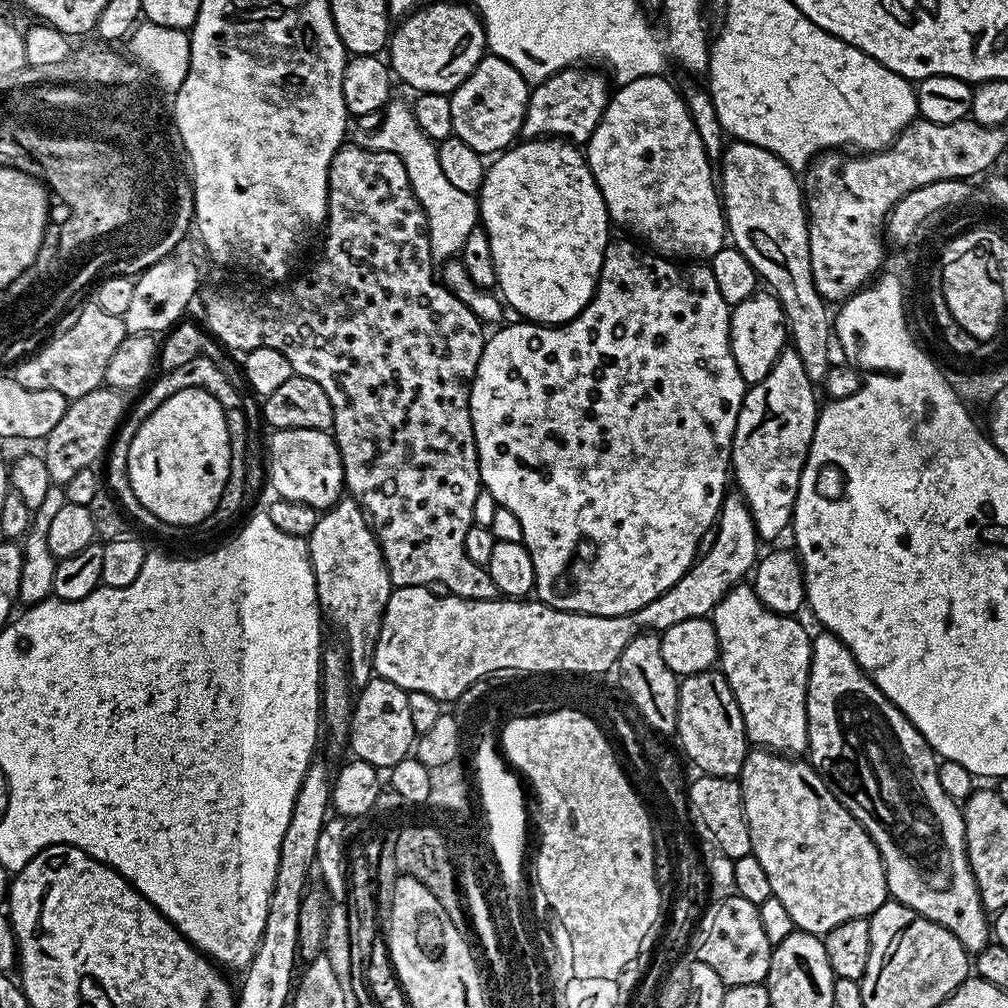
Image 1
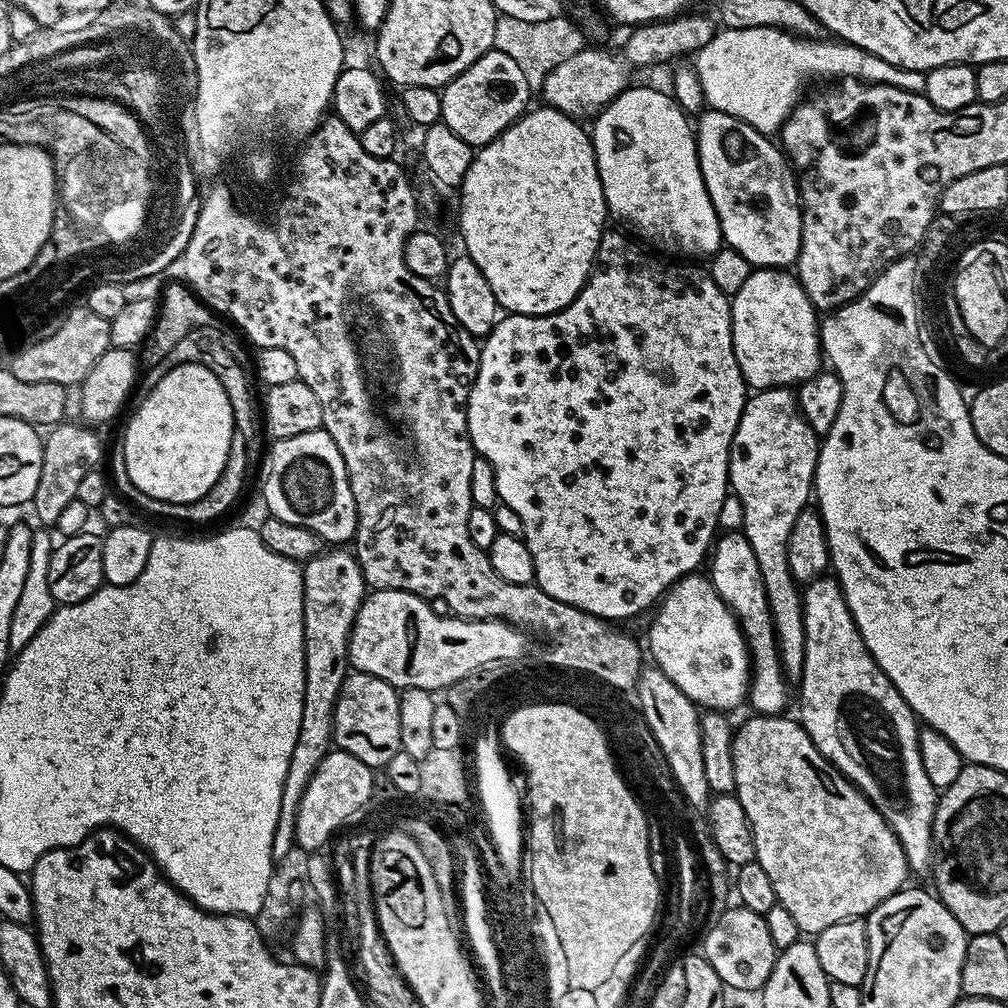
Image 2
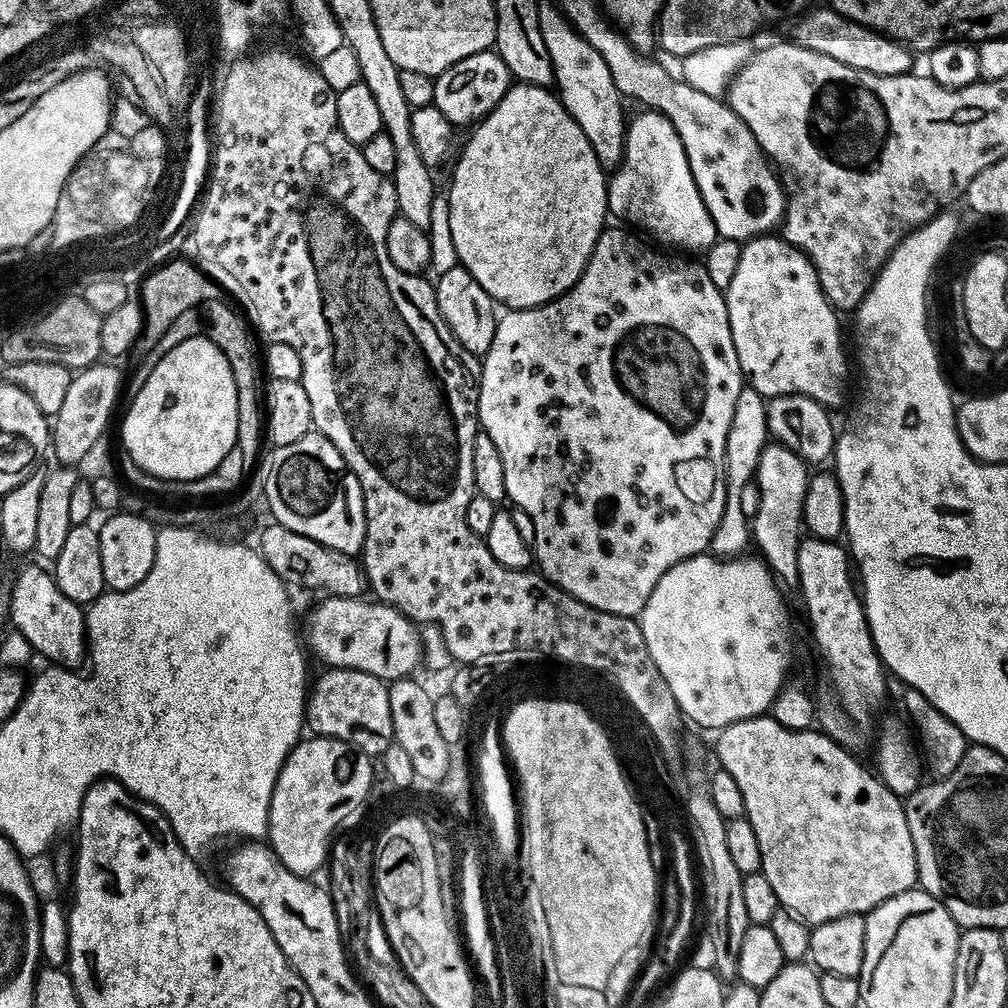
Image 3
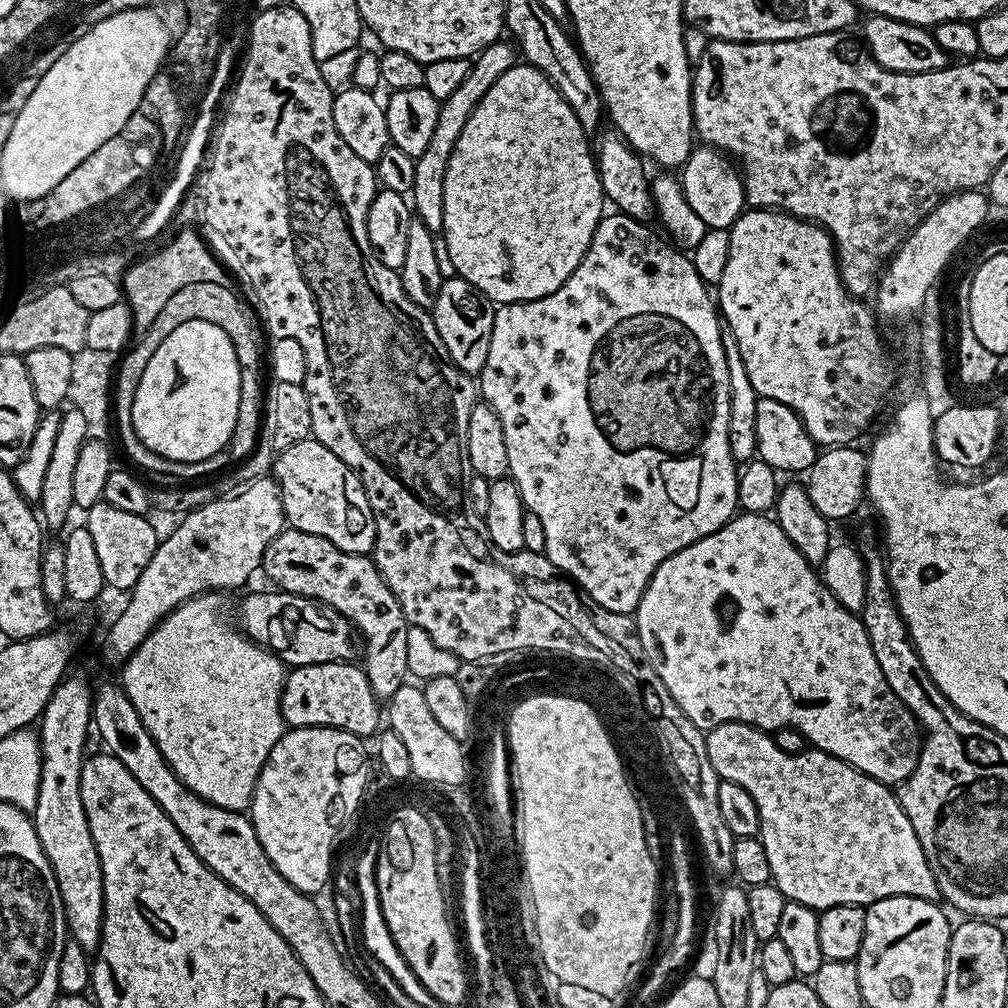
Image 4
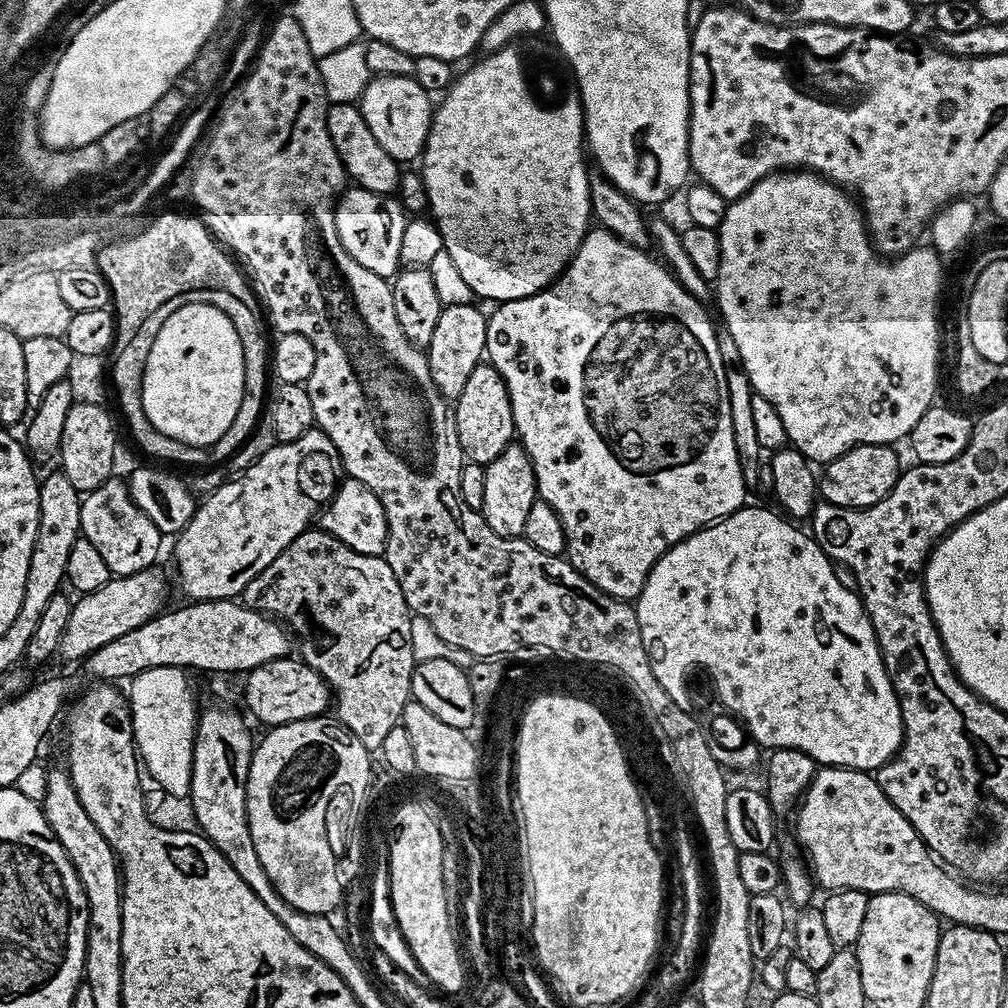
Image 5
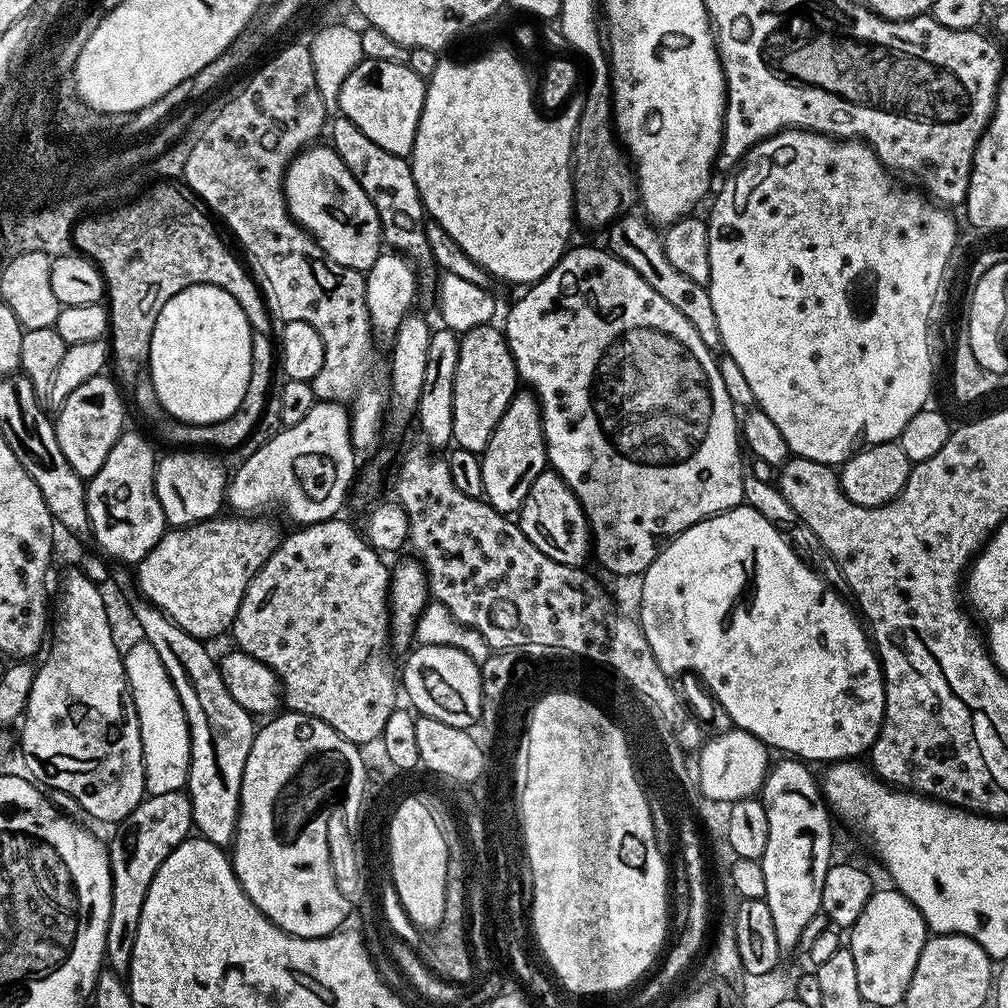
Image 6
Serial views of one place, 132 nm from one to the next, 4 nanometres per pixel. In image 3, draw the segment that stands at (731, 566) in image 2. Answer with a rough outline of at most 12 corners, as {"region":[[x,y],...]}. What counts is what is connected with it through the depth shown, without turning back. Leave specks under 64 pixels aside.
{"region":[[740,389],[726,430],[726,502],[711,555],[743,556],[753,543],[741,493],[768,443],[768,406]]}

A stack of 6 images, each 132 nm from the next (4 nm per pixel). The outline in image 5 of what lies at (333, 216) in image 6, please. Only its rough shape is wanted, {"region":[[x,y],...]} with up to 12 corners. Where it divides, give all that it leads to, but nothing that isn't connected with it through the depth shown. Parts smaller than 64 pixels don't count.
{"region":[[352,186],[336,229],[354,262],[401,271],[408,222],[392,194]]}

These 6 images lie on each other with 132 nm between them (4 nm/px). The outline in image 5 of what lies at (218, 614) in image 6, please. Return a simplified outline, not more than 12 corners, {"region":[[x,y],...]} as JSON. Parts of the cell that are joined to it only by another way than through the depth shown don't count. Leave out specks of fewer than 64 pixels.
{"region":[[153,566],[73,603],[59,655],[83,661],[164,612]]}

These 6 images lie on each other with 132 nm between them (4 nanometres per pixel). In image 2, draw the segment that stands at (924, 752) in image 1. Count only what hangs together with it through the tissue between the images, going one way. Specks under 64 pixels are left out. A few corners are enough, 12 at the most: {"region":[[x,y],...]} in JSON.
{"region":[[825,574],[803,589],[801,726],[932,866],[918,717]]}

